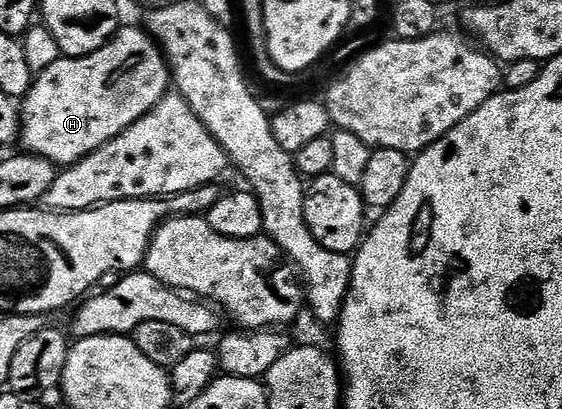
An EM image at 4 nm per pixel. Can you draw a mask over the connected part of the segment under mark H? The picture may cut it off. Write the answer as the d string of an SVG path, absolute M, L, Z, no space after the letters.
M119 27L118 33L110 39L100 50L96 50L87 56L68 56L65 58L57 58L46 69L39 71L34 78L34 85L30 88L30 93L21 101L20 111L22 113L22 134L20 144L27 153L42 156L45 160L52 161L53 164L59 166L69 166L77 164L79 160L83 160L85 156L91 156L100 146L104 146L112 138L116 138L128 126L132 126L132 122L136 122L140 118L144 118L146 114L151 112L157 104L171 91L172 73L170 65L158 43L154 41L153 36L149 32L138 28Z

